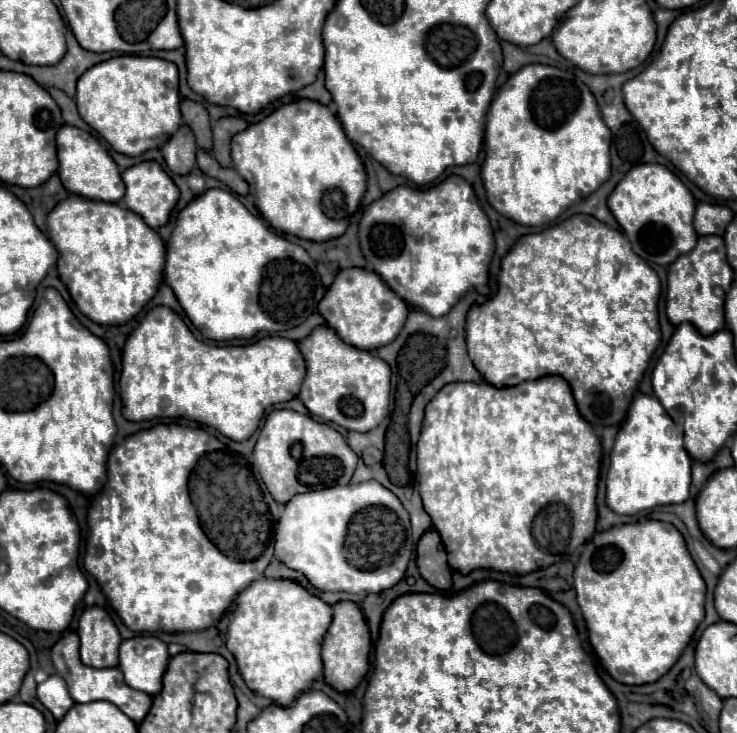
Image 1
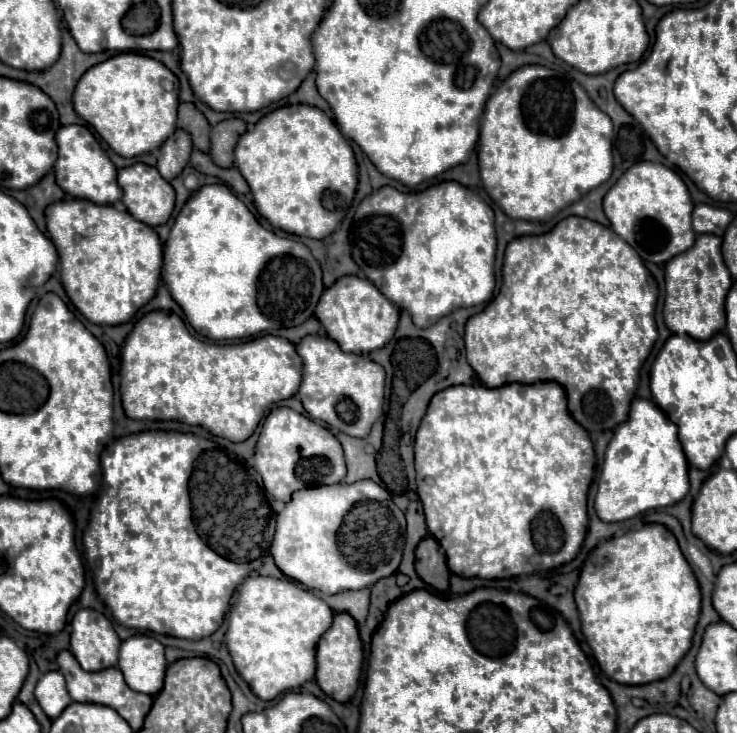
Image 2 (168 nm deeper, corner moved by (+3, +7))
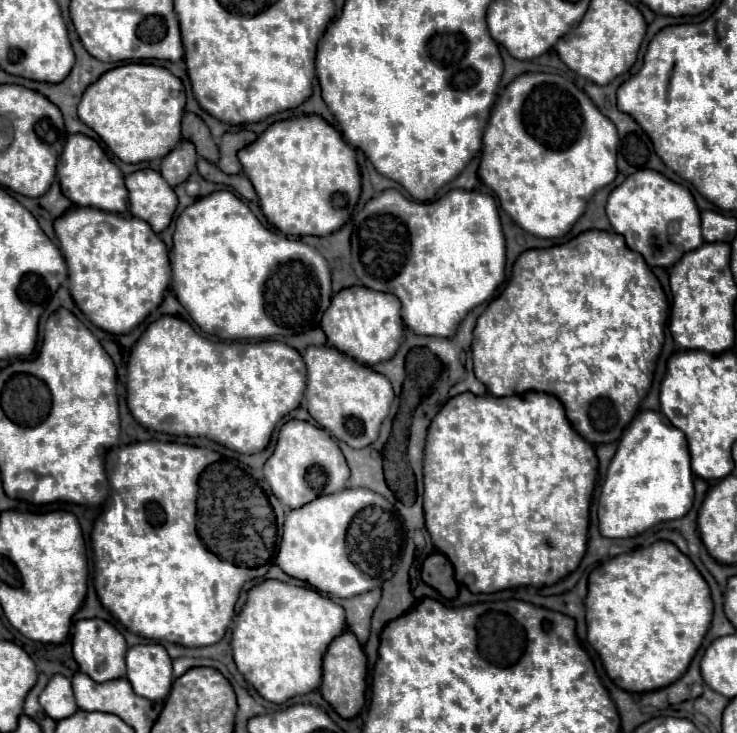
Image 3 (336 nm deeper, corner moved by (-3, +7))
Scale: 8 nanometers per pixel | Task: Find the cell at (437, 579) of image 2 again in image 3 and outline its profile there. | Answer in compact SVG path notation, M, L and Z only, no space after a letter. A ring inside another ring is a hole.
M430 554L422 564L422 580L436 588L444 598L454 600L458 596L458 584L454 578L454 568L444 554Z

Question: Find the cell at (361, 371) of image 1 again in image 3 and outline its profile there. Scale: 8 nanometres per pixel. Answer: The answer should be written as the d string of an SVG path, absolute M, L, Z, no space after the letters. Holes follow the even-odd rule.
M310 346L302 352L306 362L306 402L310 416L334 438L346 442L350 448L364 448L378 438L380 424L388 416L394 392L388 378L376 374L368 366L344 358L332 346Z

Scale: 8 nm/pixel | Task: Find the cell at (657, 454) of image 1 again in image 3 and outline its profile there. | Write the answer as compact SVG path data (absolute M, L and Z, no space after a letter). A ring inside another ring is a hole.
M652 410L640 412L626 428L618 444L618 452L608 466L608 476L602 486L602 496L598 504L600 534L604 538L634 538L660 522L678 520L686 516L686 512L692 508L692 502L694 502L694 476L690 470L690 454L684 434L680 434L680 430L676 430L672 424L666 424L662 414Z

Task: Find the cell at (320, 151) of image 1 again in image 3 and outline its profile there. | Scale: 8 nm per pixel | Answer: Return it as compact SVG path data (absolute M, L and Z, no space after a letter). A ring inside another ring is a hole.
M300 116L292 120L274 122L258 140L238 154L244 174L254 184L260 200L260 208L266 220L288 236L326 236L340 230L350 218L358 196L360 196L360 172L356 162L356 152L344 142L340 132L336 132L320 116Z

